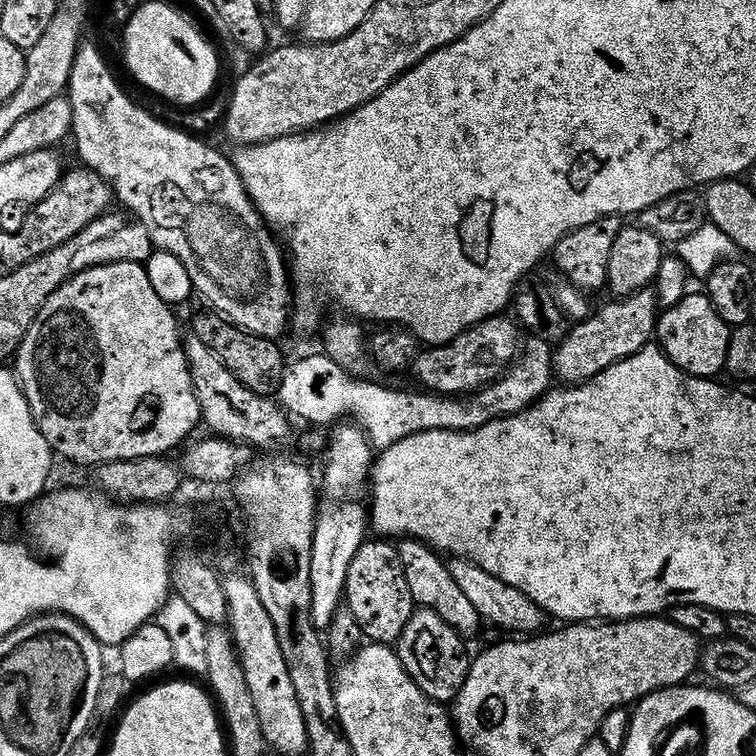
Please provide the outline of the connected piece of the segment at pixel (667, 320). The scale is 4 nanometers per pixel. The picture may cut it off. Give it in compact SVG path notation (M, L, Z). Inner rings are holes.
M686 298L678 305L665 309L658 322L658 332L667 335L668 341L673 341L672 346L667 347L668 356L684 370L694 376L716 378L720 371L723 373L727 369L733 329L722 322L711 303Z

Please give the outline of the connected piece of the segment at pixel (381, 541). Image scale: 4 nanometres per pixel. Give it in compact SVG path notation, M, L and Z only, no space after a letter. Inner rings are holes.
M384 538L369 539L350 565L346 608L360 625L363 635L378 644L395 645L406 630L414 611L412 591L404 573L400 549Z

